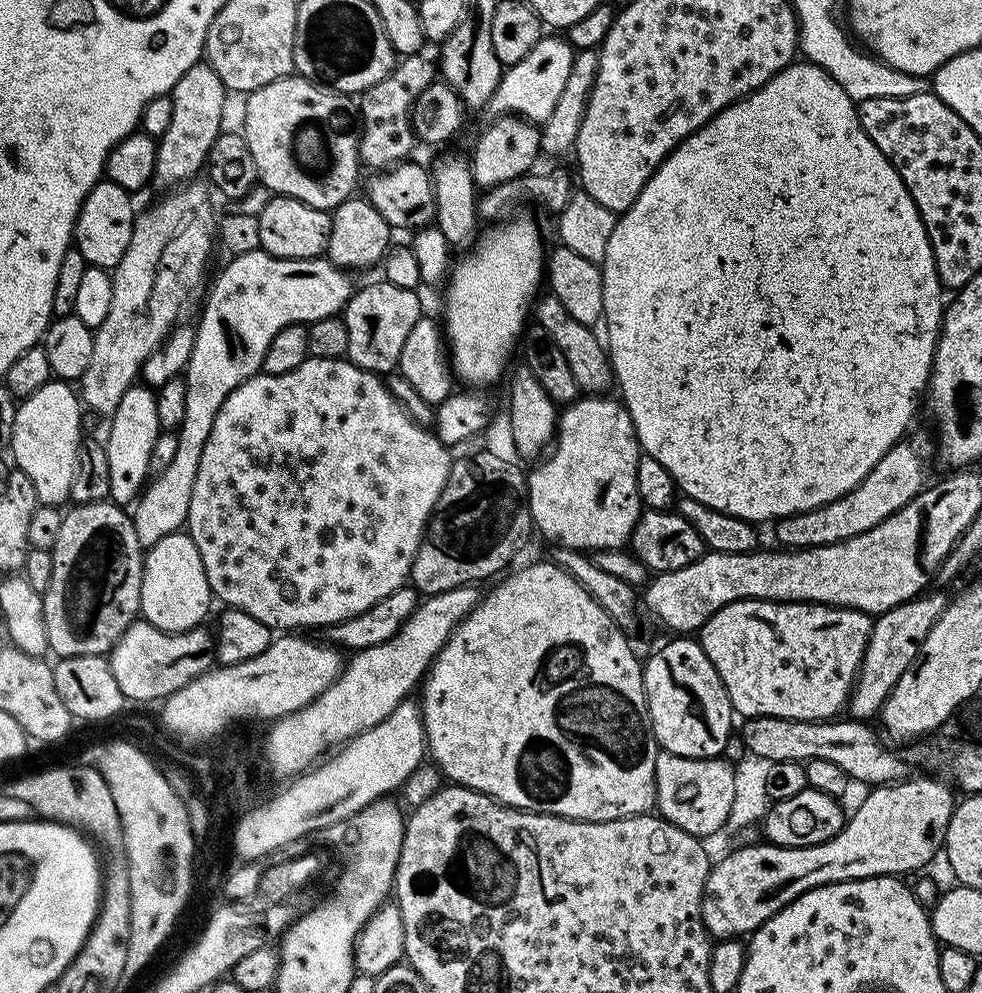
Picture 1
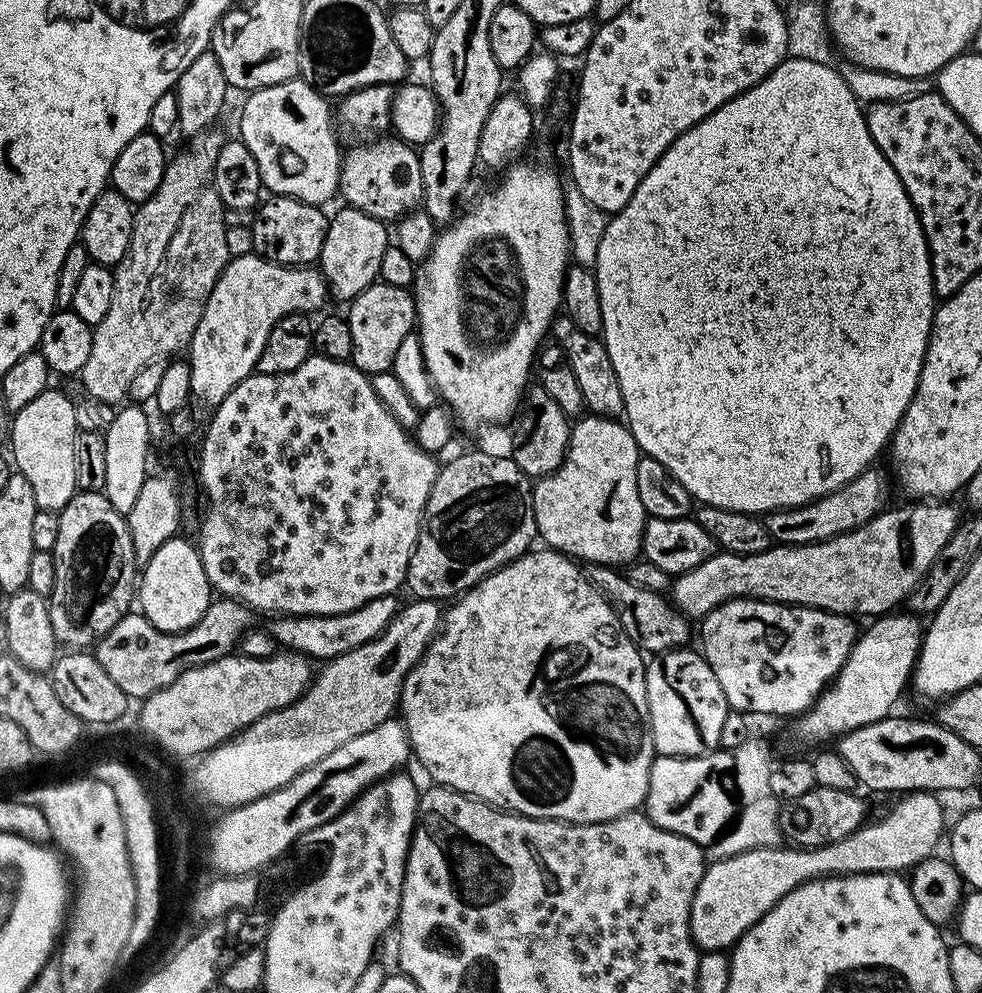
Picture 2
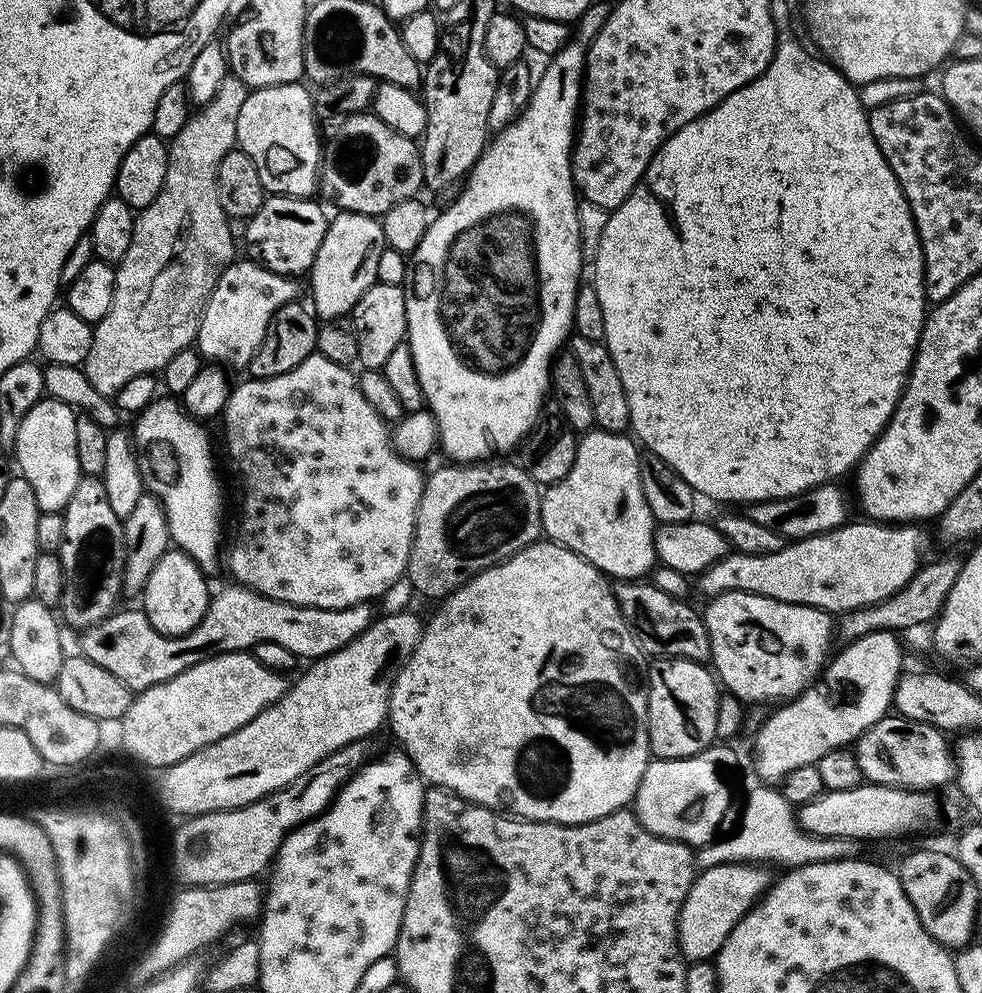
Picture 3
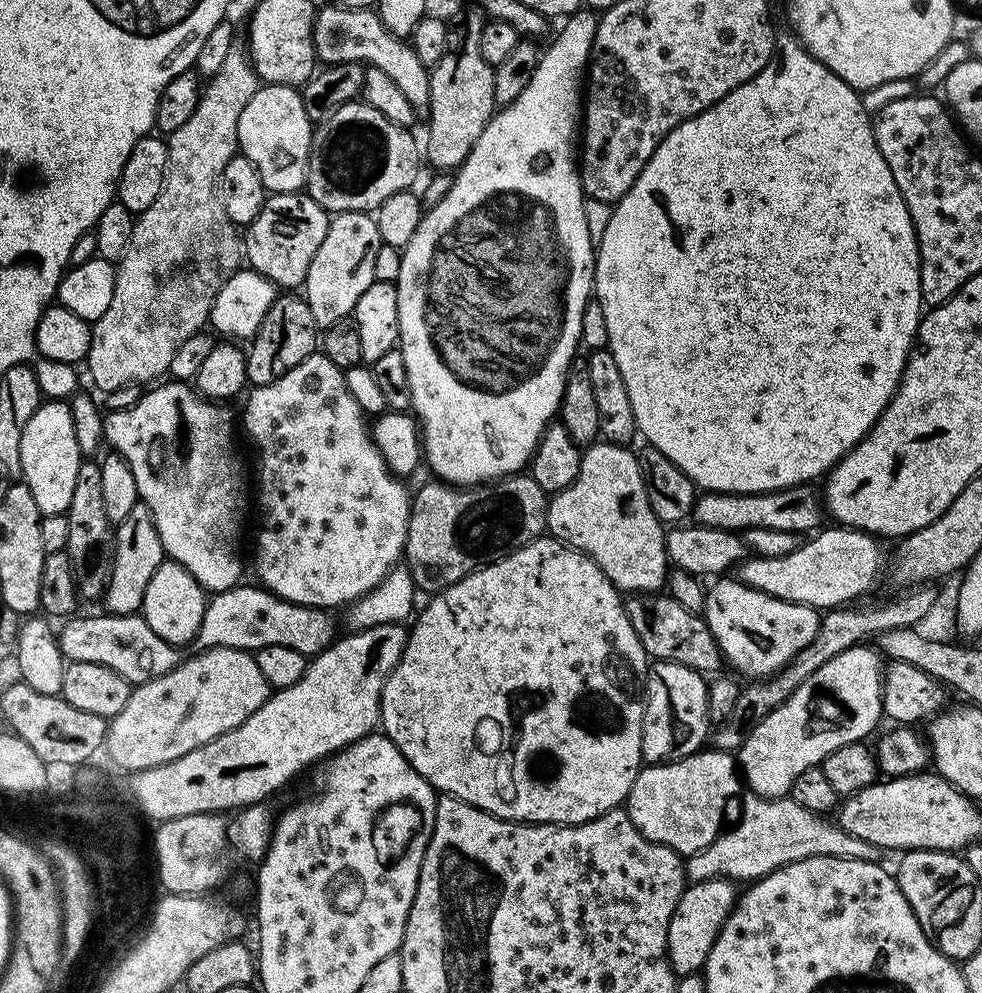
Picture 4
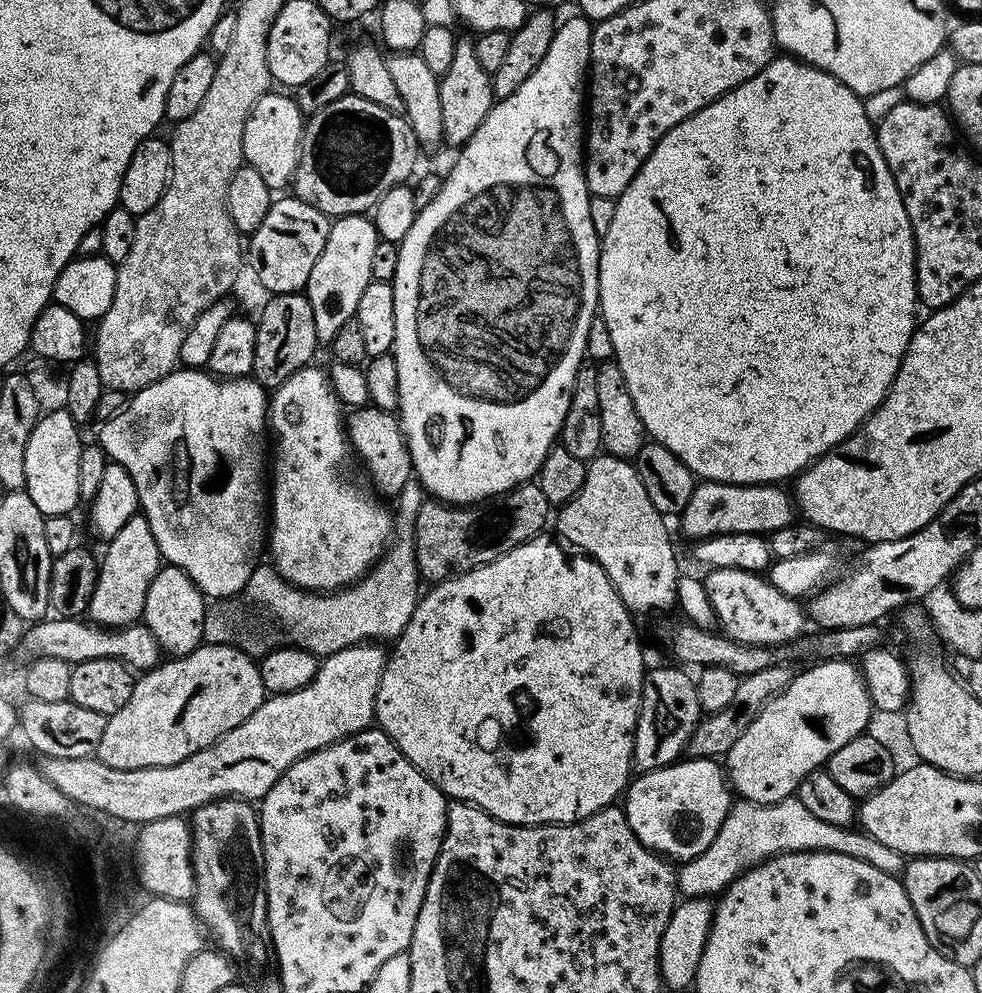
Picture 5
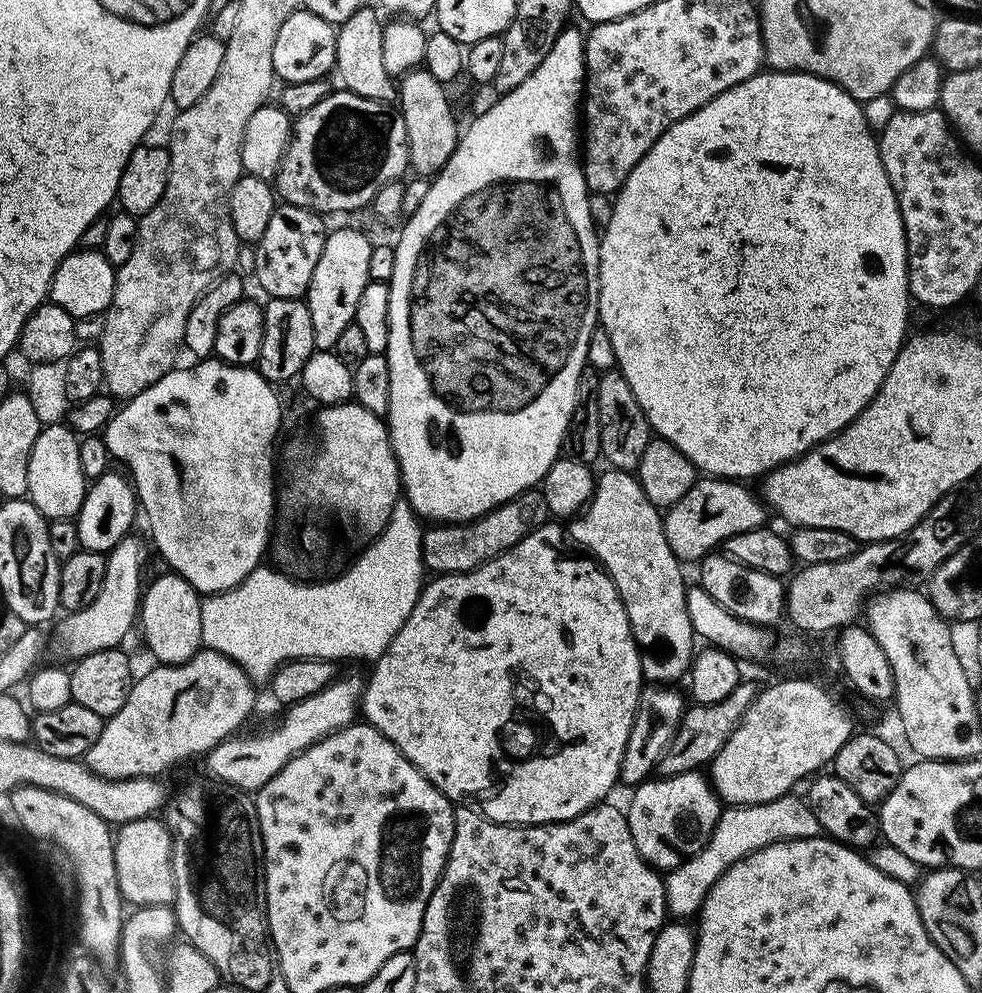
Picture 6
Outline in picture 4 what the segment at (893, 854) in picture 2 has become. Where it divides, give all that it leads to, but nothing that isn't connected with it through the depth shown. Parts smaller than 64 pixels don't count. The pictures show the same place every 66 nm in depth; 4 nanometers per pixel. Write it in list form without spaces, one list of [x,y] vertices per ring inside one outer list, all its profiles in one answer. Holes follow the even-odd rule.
[[[707,880],[697,884],[689,883],[685,887],[670,918],[667,934],[668,961],[671,962],[677,977],[689,976],[703,969],[706,958],[737,899],[737,885],[730,880]]]

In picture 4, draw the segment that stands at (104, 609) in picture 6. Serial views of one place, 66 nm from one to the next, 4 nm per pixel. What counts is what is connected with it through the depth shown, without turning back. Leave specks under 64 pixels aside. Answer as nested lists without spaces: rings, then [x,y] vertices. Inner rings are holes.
[[[138,502],[126,518],[115,525],[116,553],[112,559],[112,572],[108,576],[108,585],[104,587],[102,604],[113,616],[131,616],[139,613],[144,607],[146,586],[150,586],[150,578],[154,578],[154,570],[163,564],[166,557],[162,538],[158,538],[158,530],[154,526],[154,518],[150,510]]]

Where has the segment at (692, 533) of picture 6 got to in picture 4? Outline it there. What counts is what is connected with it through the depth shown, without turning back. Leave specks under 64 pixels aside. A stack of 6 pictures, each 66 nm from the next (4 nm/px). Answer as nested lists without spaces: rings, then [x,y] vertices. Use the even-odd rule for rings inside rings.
[[[797,486],[783,488],[777,492],[755,492],[754,494],[704,492],[697,499],[694,520],[695,523],[702,526],[721,528],[737,534],[743,534],[747,528],[754,526],[763,526],[766,530],[790,530],[808,534],[821,527],[820,512],[822,516],[821,497],[818,495],[817,489],[815,492],[812,488],[815,487]]]

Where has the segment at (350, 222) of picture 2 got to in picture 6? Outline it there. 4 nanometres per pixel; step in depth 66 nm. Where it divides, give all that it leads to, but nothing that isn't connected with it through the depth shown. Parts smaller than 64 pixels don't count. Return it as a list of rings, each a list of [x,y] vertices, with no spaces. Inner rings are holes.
[[[340,228],[337,232],[329,231],[325,235],[322,258],[318,258],[318,266],[314,266],[314,278],[310,278],[306,297],[310,319],[314,321],[314,342],[317,349],[335,349],[342,330],[346,330],[346,326],[355,321],[358,298],[369,282],[368,271],[373,247],[373,241],[368,241],[356,228]]]

